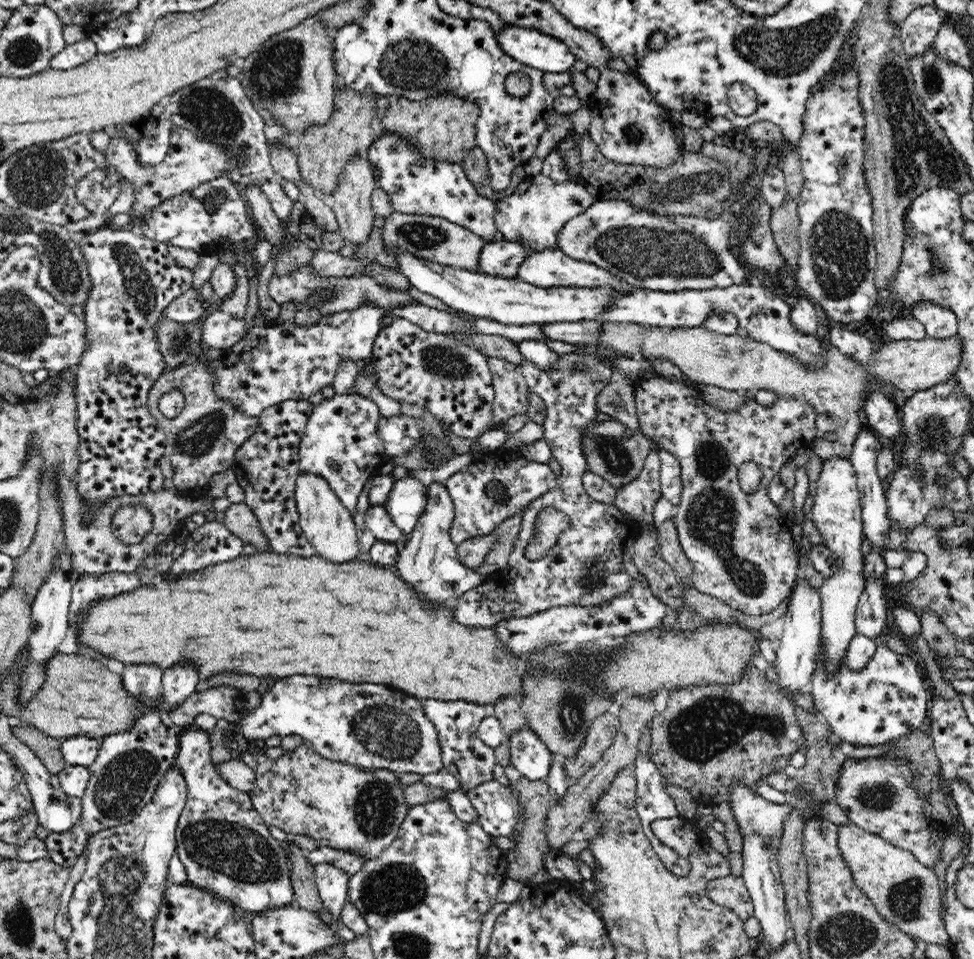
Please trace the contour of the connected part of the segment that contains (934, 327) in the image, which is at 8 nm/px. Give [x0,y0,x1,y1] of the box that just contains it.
[907,302,957,339]

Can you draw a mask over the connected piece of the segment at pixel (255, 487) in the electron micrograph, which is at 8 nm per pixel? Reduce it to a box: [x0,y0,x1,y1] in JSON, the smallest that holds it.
[232,400,315,558]

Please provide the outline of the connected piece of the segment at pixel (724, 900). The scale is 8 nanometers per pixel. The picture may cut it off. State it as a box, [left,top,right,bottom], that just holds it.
[706,875,754,921]

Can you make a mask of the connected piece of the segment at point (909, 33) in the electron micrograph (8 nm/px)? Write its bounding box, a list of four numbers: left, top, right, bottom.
[898,5,945,58]

